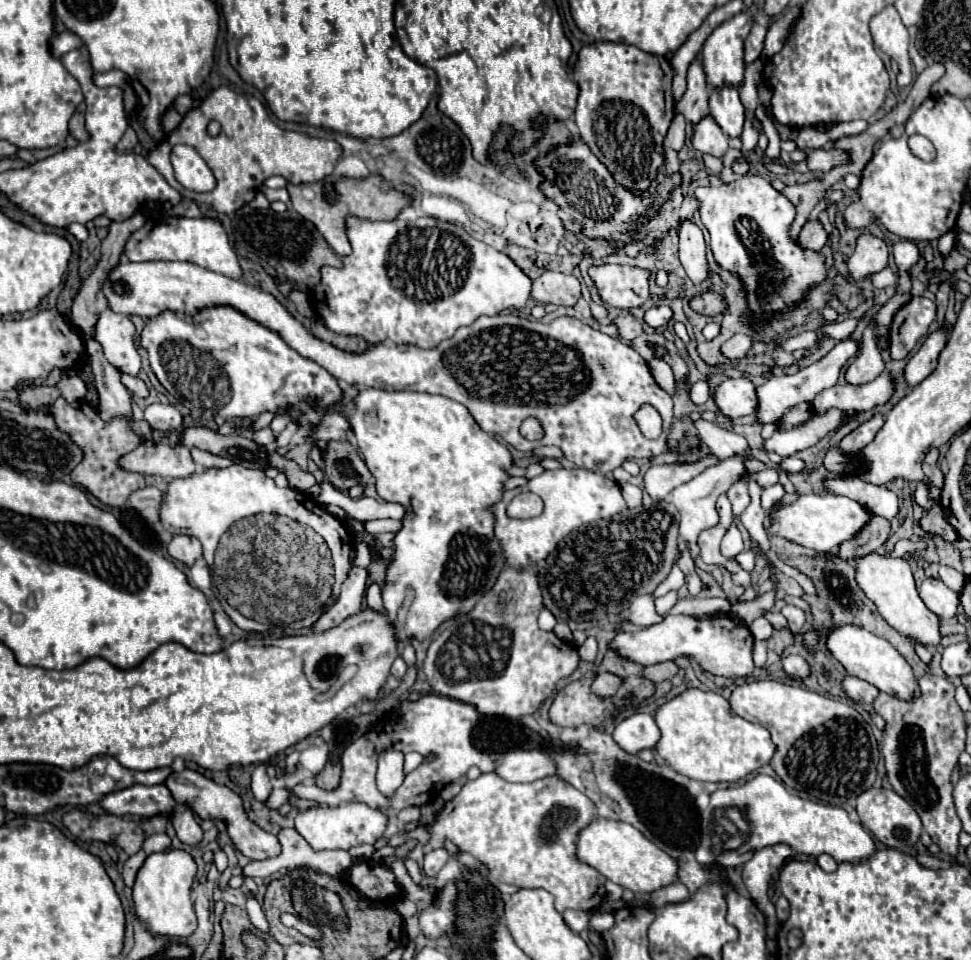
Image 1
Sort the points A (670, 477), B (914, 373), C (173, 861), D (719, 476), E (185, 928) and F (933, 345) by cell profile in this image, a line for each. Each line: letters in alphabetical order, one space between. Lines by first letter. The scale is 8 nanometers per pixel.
A
B F
C E
D

